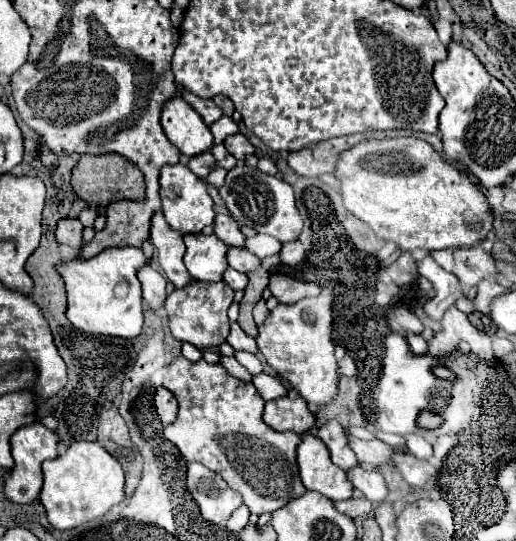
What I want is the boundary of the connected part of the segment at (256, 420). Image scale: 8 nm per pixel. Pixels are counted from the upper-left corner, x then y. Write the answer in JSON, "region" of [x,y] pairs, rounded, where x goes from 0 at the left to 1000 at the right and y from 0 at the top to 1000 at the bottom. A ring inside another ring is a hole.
{"region":[[[339,660],[324,682],[316,715],[335,723],[347,745],[347,767],[339,774],[339,826],[355,830],[355,848],[386,852],[409,871],[424,874],[440,889],[440,896],[471,919],[486,948],[506,952],[506,948],[537,945],[564,922],[591,911],[591,900],[579,885],[576,852],[572,852],[572,834],[576,823],[583,819],[583,808],[576,800],[537,800],[510,782],[506,774],[510,738],[490,715],[490,708],[475,708],[444,697],[424,671],[409,675],[397,671],[393,664],[370,671],[359,660]]]}

